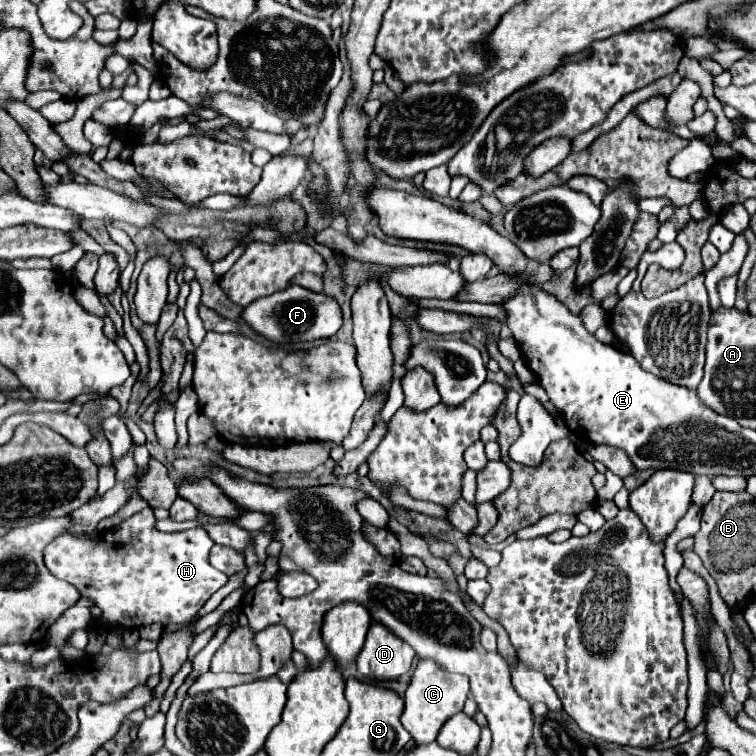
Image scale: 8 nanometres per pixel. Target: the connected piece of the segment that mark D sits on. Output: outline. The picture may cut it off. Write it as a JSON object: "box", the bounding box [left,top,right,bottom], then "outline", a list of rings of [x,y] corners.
{"box":[356,622,416,680],"outline":[[[374,622],[360,656],[356,656],[356,666],[358,674],[368,680],[396,680],[410,670],[414,656],[416,652],[408,642],[400,640],[384,624]]]}

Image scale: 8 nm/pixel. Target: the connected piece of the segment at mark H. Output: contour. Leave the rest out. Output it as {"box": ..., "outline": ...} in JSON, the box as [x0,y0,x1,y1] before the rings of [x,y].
{"box":[44,508,228,630],"outline":[[[144,508],[142,512],[118,524],[116,528],[104,532],[98,542],[62,534],[44,548],[44,564],[56,578],[70,582],[72,586],[78,588],[82,596],[94,600],[94,604],[102,610],[98,622],[104,628],[128,630],[128,628],[142,628],[152,622],[160,622],[164,626],[184,624],[206,604],[206,600],[216,590],[220,590],[228,582],[228,576],[210,564],[208,554],[214,542],[202,528],[164,534],[154,528],[154,522],[156,518],[152,514],[152,508]]]}

